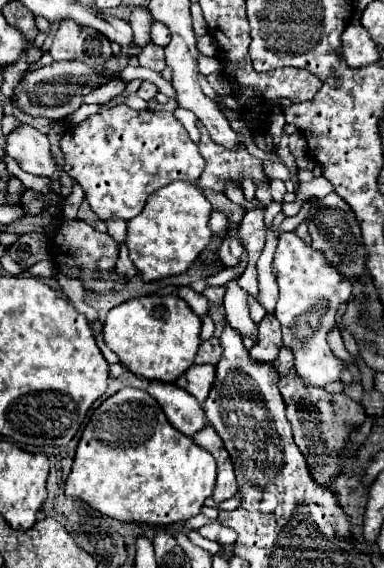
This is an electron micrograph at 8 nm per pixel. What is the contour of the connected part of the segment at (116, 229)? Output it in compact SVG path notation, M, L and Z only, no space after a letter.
M106 219L104 221L106 223L106 227L108 227L108 235L110 237L114 237L118 243L122 243L124 241L124 237L126 237L126 221L122 221L122 219Z

